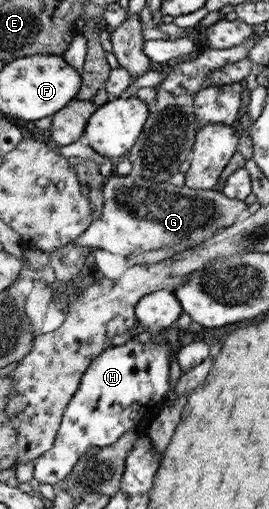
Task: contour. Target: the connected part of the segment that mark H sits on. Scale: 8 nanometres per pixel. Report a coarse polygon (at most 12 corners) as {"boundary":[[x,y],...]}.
{"boundary":[[158,338],[96,356],[53,447],[34,461],[58,485],[93,446],[114,444],[165,402]]}

